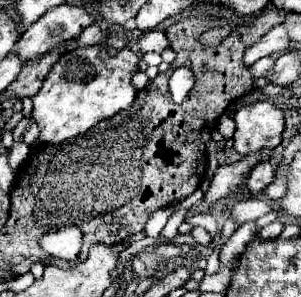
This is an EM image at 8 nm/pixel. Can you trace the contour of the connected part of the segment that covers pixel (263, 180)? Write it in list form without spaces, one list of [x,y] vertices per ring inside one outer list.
[[[261,161],[251,169],[247,177],[247,187],[249,191],[259,193],[259,191],[265,191],[265,187],[271,185],[273,181],[275,181],[275,165],[271,161]]]

